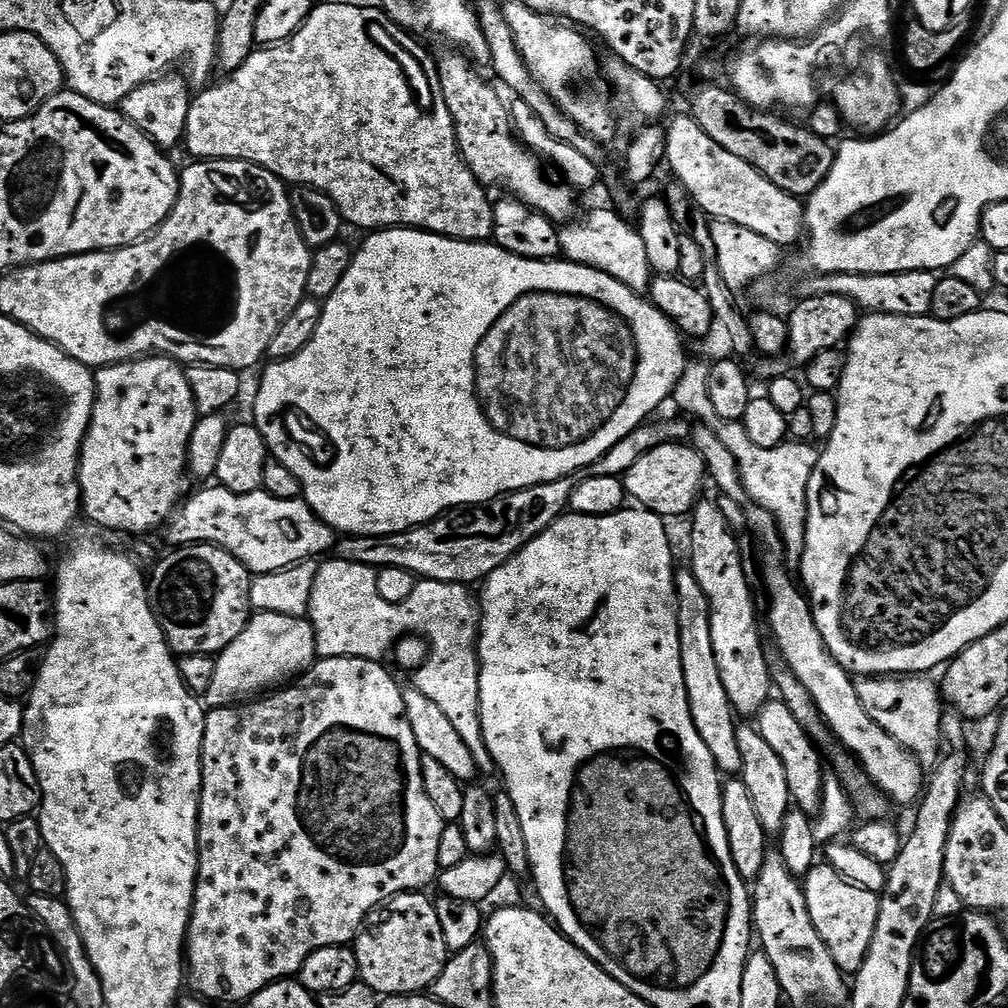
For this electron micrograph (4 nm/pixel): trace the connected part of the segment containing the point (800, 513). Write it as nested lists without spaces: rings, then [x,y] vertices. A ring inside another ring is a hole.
[[[696,360],[687,365],[678,378],[671,399],[689,417],[695,419],[709,428],[716,429],[718,438],[722,440],[726,450],[734,454],[738,462],[740,477],[749,498],[762,510],[766,510],[774,518],[776,528],[780,532],[783,551],[787,559],[792,562],[799,561],[804,553],[804,538],[806,536],[806,490],[810,486],[810,474],[814,474],[814,466],[820,457],[819,451],[808,442],[785,442],[773,448],[754,446],[746,434],[743,423],[738,420],[720,420],[714,414],[714,406],[710,402],[710,367],[707,363]],[[692,415],[692,416],[691,416]]]

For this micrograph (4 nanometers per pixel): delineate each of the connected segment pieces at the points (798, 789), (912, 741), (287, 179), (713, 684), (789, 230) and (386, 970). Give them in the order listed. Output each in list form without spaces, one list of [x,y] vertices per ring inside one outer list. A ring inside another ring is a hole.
[[[779,698],[769,699],[758,717],[758,727],[762,738],[782,758],[782,766],[786,769],[786,786],[790,786],[792,803],[800,808],[806,815],[815,817],[820,810],[820,797],[822,795],[822,775],[820,776],[820,756],[816,753],[817,745],[808,731],[794,718],[790,706],[786,706]]]
[[[919,675],[885,676],[883,678],[864,678],[856,689],[864,707],[896,739],[917,758],[935,758],[940,754],[940,717],[942,715],[942,692]]]
[[[320,4],[313,7],[312,13],[306,22],[289,40],[281,44],[269,44],[257,47],[234,70],[231,76],[223,77],[219,82],[205,87],[201,96],[197,95],[190,106],[190,114],[186,118],[186,130],[182,141],[183,147],[188,147],[188,152],[197,161],[201,160],[245,160],[251,164],[262,166],[270,170],[278,179],[283,180],[288,186],[303,186],[316,188],[325,192],[332,199],[334,206],[340,211],[341,217],[348,220],[356,228],[364,230],[383,230],[386,228],[419,228],[421,232],[433,232],[439,236],[449,236],[451,240],[475,240],[488,242],[492,240],[494,230],[494,214],[492,213],[493,201],[488,200],[485,185],[476,179],[460,148],[456,145],[456,127],[454,118],[444,101],[442,86],[440,85],[440,70],[435,59],[424,56],[424,52],[415,44],[409,33],[397,31],[396,40],[390,33],[384,32],[384,27],[389,27],[388,13],[379,6],[363,8],[360,4]],[[404,64],[420,64],[416,68],[416,76],[424,83],[424,100],[416,97],[412,89],[412,80],[404,69]]]
[[[691,569],[675,571],[676,605],[679,607],[678,628],[681,647],[682,674],[686,680],[687,700],[690,702],[691,717],[702,742],[710,749],[719,771],[726,776],[737,775],[742,767],[742,754],[738,749],[735,708],[729,702],[729,695],[722,683],[718,660],[714,655],[714,644],[710,633],[709,599],[702,586],[694,578]],[[736,719],[736,721],[734,720]]]
[[[691,115],[676,116],[666,128],[664,146],[666,168],[673,172],[675,183],[681,184],[696,203],[697,209],[710,216],[713,221],[729,220],[737,226],[744,226],[777,244],[781,250],[788,250],[791,244],[801,243],[805,235],[804,204],[801,197],[786,194],[770,178],[766,178],[750,162],[734,158],[730,150],[722,150],[706,130],[698,126]]]
[[[417,890],[399,892],[397,896],[390,897],[385,904],[381,904],[368,915],[364,927],[356,935],[354,951],[360,971],[359,979],[381,997],[411,996],[431,989],[450,959],[446,938],[442,938],[442,926],[438,922],[436,905],[431,899],[427,900],[424,895],[423,891]]]

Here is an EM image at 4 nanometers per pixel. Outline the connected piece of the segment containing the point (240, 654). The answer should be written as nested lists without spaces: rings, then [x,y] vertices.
[[[256,612],[248,625],[216,656],[214,679],[210,690],[202,697],[209,709],[231,708],[251,701],[261,694],[271,693],[308,671],[318,657],[315,648],[315,631],[308,618]]]

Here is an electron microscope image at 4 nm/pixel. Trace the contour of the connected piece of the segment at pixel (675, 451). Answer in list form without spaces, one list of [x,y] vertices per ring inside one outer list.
[[[687,443],[663,444],[638,458],[634,466],[625,472],[622,479],[624,490],[629,497],[632,496],[639,507],[645,508],[659,516],[684,515],[691,513],[698,503],[700,492],[700,479],[705,479],[704,459],[696,449]]]

